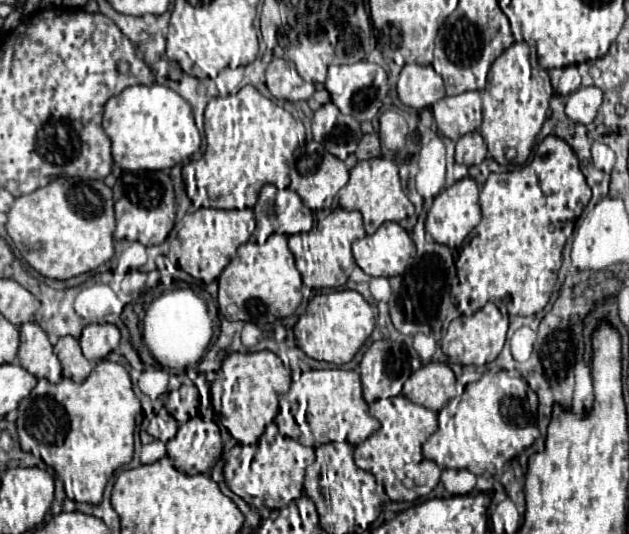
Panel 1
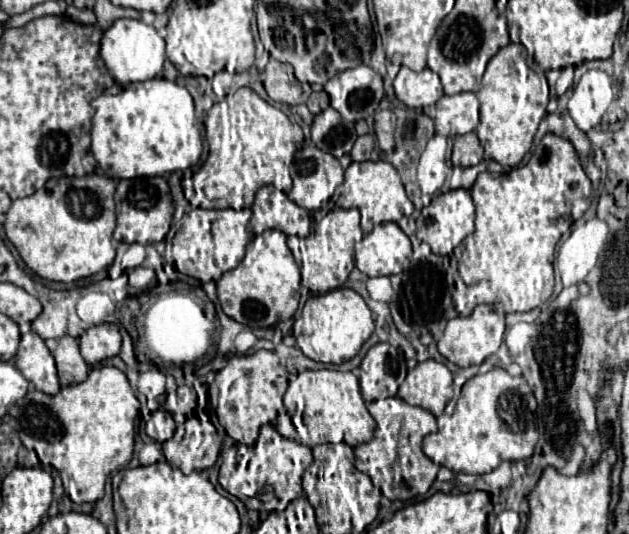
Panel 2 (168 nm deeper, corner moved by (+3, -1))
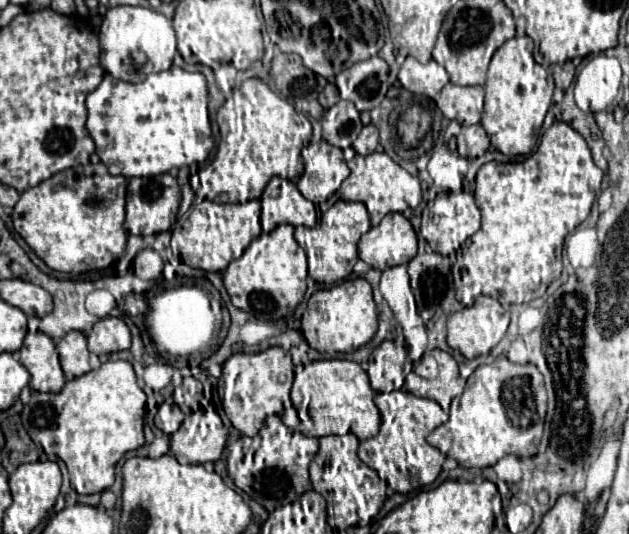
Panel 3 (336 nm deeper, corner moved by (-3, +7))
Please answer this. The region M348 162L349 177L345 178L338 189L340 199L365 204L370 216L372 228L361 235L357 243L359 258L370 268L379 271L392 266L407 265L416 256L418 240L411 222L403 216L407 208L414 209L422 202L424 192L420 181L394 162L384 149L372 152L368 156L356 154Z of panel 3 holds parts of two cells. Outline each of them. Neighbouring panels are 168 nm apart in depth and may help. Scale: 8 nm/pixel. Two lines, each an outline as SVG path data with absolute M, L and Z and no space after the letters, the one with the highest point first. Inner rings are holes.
M384 149L372 152L368 156L356 154L354 157L348 162L349 177L343 180L337 194L342 200L365 204L372 227L379 225L385 215L402 213L407 208L414 209L422 202L424 194L421 195L421 191L424 192L424 189L420 181L408 170L404 170L400 164L394 162Z
M390 213L384 216L379 225L372 227L365 234L361 235L357 243L359 258L370 268L379 271L391 268L392 266L407 265L416 256L418 240L417 233L413 230L411 222L402 213Z

